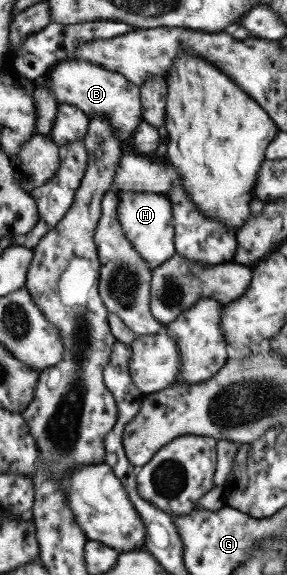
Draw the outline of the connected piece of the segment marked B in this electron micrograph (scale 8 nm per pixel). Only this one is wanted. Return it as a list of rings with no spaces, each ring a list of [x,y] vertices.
[[[65,59],[55,63],[47,72],[45,87],[57,104],[69,104],[78,108],[88,118],[90,115],[106,115],[112,132],[123,142],[141,121],[139,86],[132,84],[117,72],[112,72],[87,60]]]

